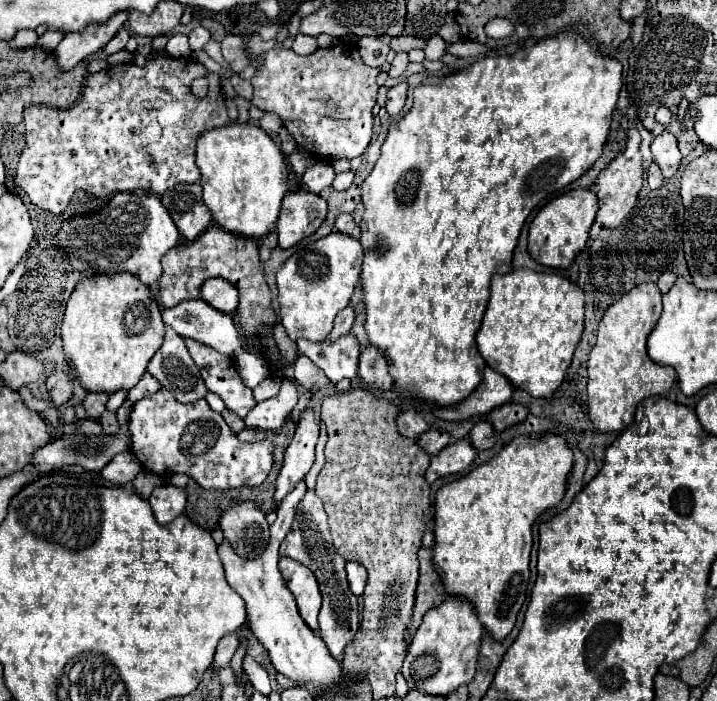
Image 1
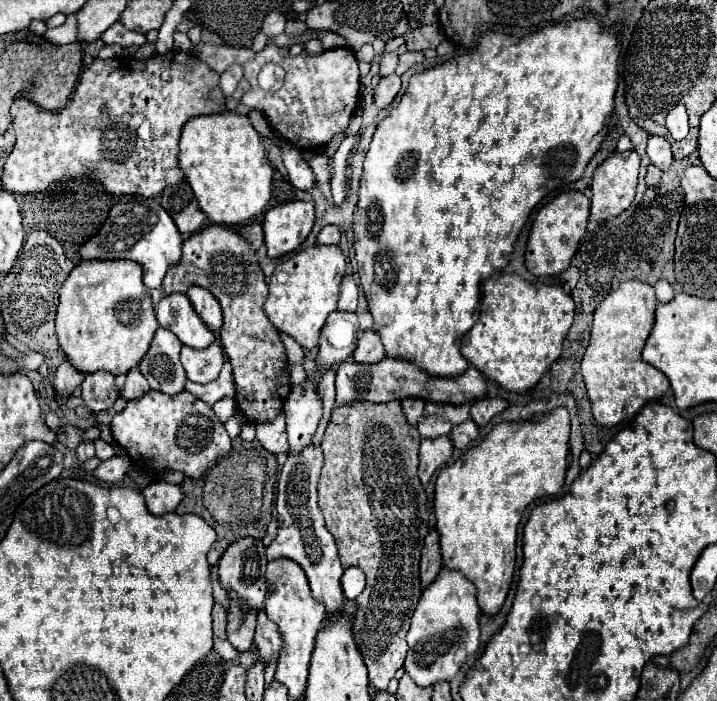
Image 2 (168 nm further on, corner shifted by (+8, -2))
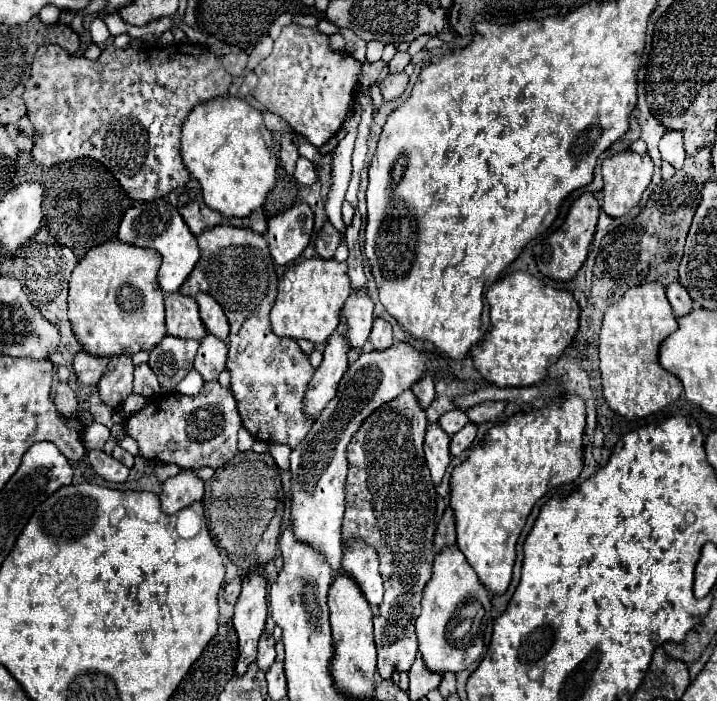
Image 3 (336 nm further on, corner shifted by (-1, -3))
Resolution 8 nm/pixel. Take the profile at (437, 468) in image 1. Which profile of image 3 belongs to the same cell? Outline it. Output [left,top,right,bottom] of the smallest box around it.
[425,424,451,486]

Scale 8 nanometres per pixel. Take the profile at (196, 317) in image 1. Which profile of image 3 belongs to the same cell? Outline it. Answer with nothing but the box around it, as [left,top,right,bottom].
[165,292,207,340]

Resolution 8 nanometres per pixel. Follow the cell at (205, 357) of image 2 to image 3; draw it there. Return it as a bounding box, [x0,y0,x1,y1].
[195,334,227,382]

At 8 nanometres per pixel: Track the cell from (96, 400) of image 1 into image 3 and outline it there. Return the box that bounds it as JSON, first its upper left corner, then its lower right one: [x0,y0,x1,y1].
[99,354,133,408]

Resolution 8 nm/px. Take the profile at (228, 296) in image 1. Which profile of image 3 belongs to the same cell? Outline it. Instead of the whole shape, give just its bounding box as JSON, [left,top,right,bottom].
[195,292,229,340]

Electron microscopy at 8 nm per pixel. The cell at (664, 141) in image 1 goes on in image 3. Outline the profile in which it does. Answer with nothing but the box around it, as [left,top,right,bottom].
[659,130,687,168]

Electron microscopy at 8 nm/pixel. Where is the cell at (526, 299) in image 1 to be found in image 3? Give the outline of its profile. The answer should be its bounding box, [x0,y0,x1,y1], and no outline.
[471,272,579,388]

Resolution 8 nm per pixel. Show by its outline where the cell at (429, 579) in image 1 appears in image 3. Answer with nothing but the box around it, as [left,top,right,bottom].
[435,506,455,552]

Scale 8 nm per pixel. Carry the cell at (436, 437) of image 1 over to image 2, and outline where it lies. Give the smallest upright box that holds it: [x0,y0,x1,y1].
[418,417,452,439]

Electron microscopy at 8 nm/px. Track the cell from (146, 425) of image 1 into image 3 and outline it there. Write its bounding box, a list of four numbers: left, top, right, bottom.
[125,380,241,470]

